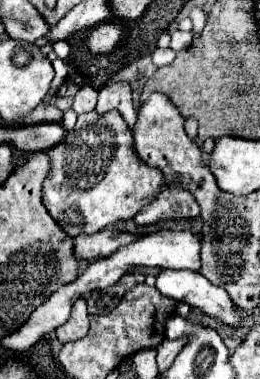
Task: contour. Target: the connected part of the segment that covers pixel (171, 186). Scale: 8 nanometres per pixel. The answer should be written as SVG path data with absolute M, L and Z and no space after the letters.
M165 183L159 195L147 203L133 221L137 225L157 223L161 219L189 219L199 215L199 203L179 183Z

